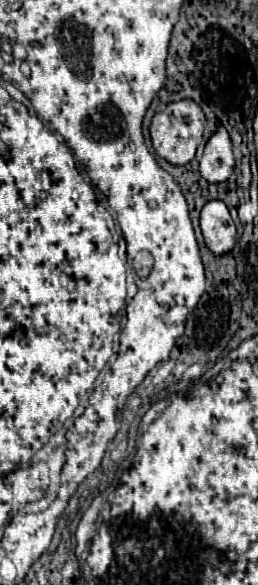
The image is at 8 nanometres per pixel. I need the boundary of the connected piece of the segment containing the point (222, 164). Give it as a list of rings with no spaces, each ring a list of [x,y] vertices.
[[[218,127],[216,133],[208,139],[200,159],[200,173],[208,183],[222,183],[234,173],[232,143],[224,127]]]

